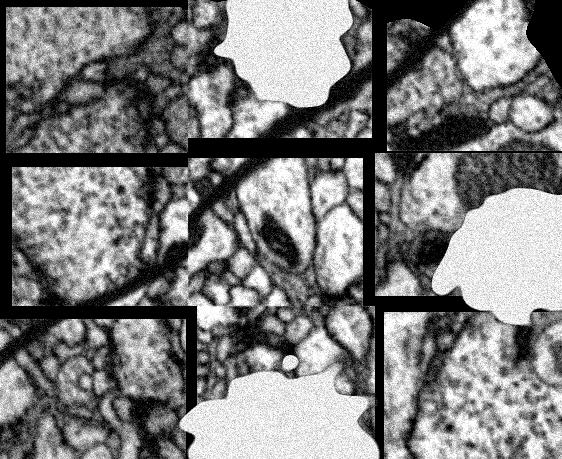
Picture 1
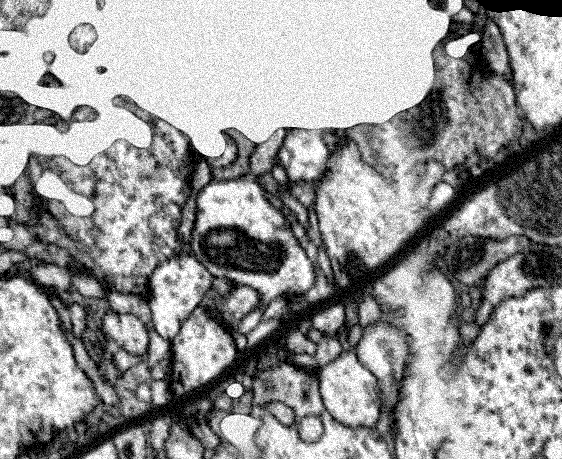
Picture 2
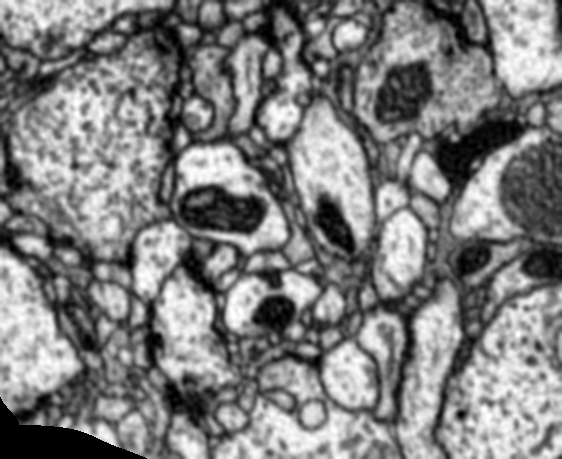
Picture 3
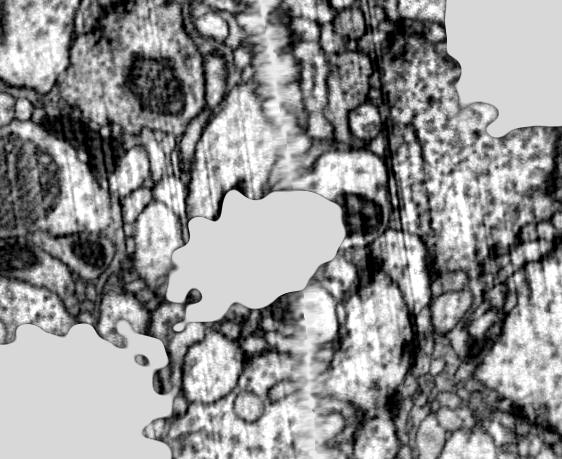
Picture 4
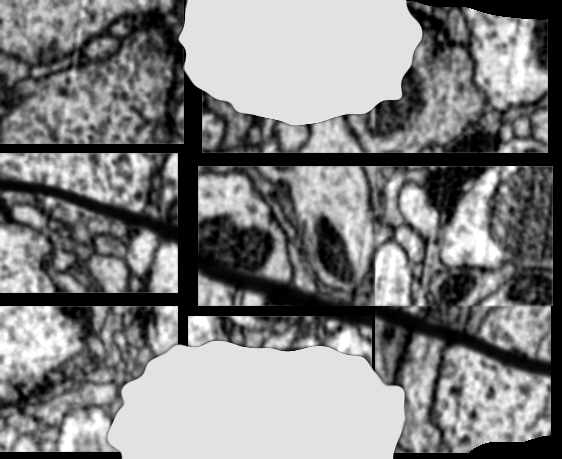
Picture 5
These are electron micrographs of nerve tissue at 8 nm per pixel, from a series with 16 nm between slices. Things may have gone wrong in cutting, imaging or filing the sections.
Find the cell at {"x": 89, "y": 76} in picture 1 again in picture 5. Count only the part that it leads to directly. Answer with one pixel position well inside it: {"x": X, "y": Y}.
{"x": 122, "y": 28}

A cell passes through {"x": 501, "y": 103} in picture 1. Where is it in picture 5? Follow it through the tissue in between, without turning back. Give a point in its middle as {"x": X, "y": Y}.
{"x": 521, "y": 126}

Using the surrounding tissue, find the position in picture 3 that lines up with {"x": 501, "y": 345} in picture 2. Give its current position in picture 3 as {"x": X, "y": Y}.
{"x": 504, "y": 339}

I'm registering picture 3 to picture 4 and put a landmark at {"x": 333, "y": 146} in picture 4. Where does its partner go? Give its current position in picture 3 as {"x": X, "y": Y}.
{"x": 229, "y": 138}

